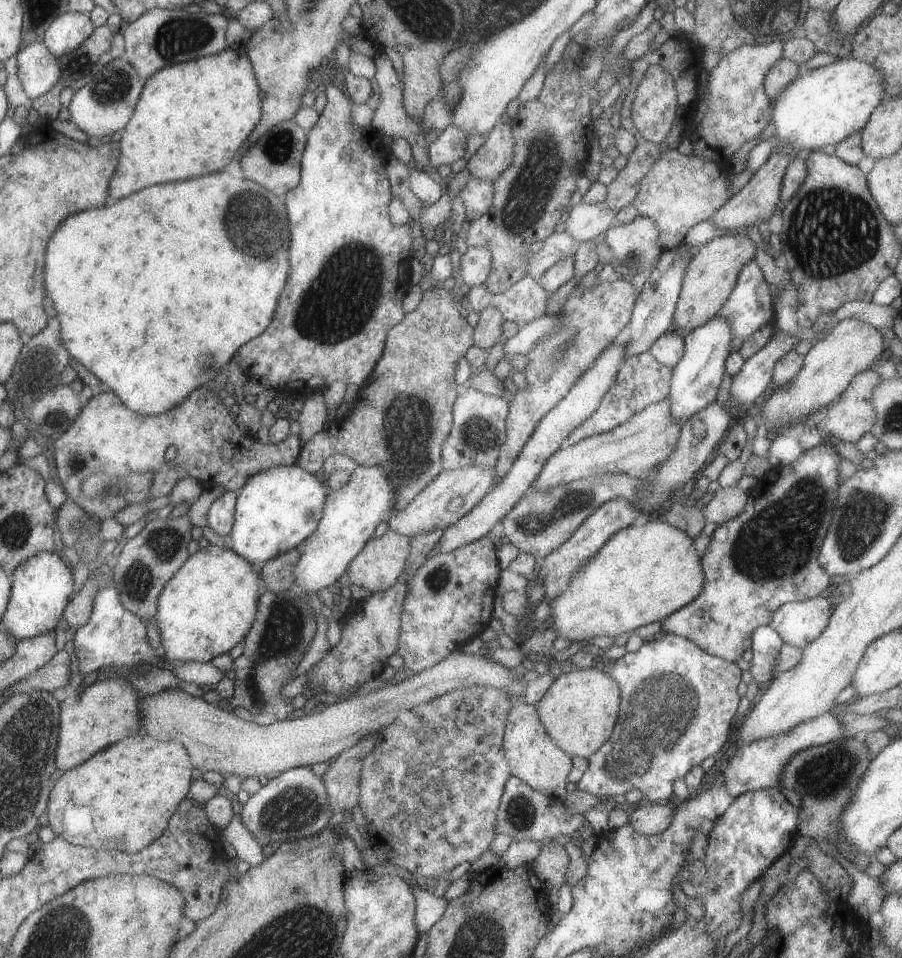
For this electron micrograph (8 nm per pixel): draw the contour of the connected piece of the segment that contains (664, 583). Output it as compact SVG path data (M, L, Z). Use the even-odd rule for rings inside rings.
M645 519L641 520L637 524L633 524L631 527L627 527L618 530L615 534L609 537L609 540L591 557L572 577L572 580L567 585L567 588L551 602L548 602L551 608L551 615L545 622L544 627L551 627L559 637L576 640L576 642L585 643L587 638L594 638L595 636L608 636L614 637L623 632L631 633L638 626L649 624L650 622L663 621L670 614L673 614L676 610L689 604L692 600L695 600L701 594L704 574L700 563L699 554L693 547L693 539L684 533L681 529L671 526L668 522L661 520Z

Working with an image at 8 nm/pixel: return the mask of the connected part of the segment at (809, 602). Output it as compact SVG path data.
M827 594L804 600L783 603L772 614L768 625L779 635L784 643L802 650L804 645L815 640L827 626L831 610L827 604Z

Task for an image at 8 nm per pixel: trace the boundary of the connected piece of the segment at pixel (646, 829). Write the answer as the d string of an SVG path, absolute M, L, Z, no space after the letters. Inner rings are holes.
M674 802L643 803L628 809L628 823L642 835L656 835L663 832L675 817Z

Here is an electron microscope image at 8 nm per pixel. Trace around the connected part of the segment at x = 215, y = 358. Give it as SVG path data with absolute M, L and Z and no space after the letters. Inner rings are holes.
M212 172L199 178L189 178L185 182L153 185L117 200L113 206L85 210L69 216L59 224L47 244L43 284L47 296L55 304L61 338L71 358L80 362L91 374L95 374L103 384L113 388L117 398L120 398L128 409L142 415L158 415L181 404L194 388L213 380L219 370L226 368L242 344L261 334L269 326L279 292L283 290L289 274L287 248L289 228L283 202L256 182L245 178L231 178L225 172Z

